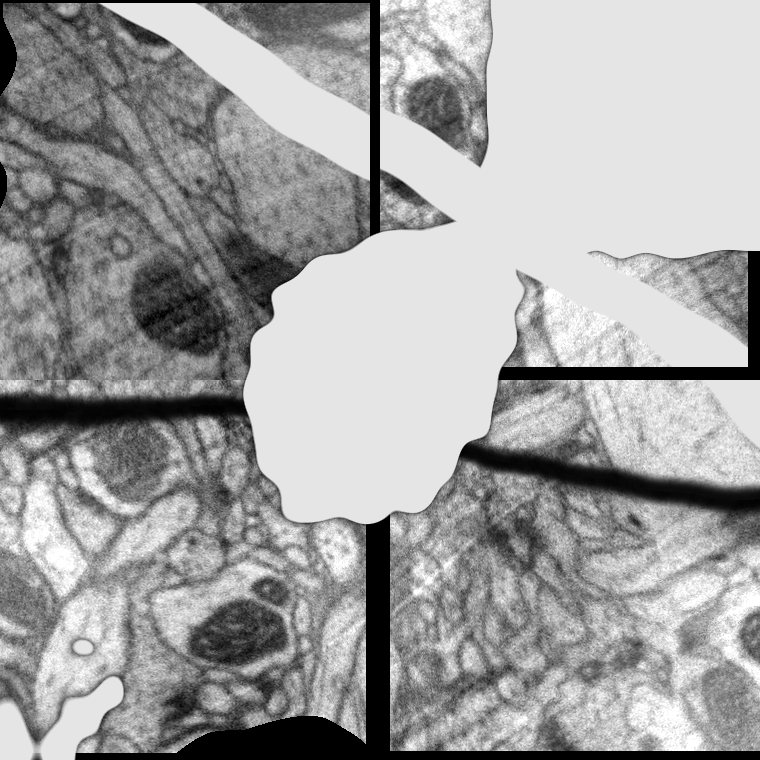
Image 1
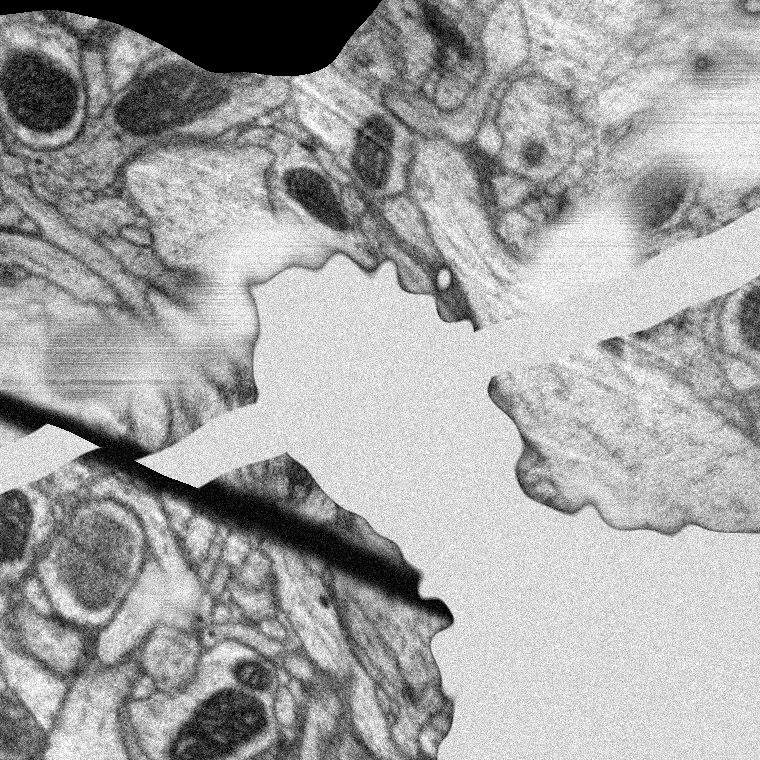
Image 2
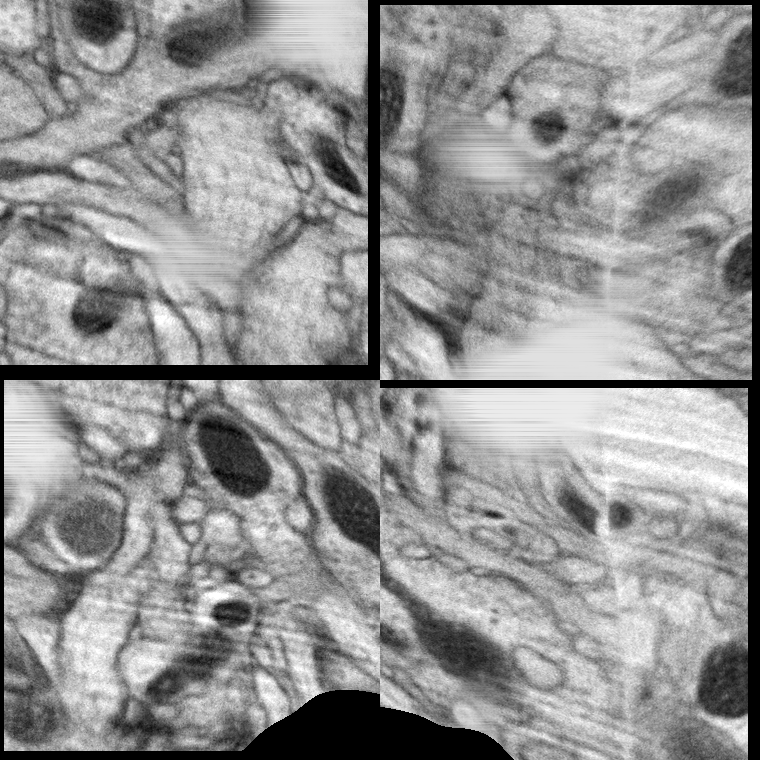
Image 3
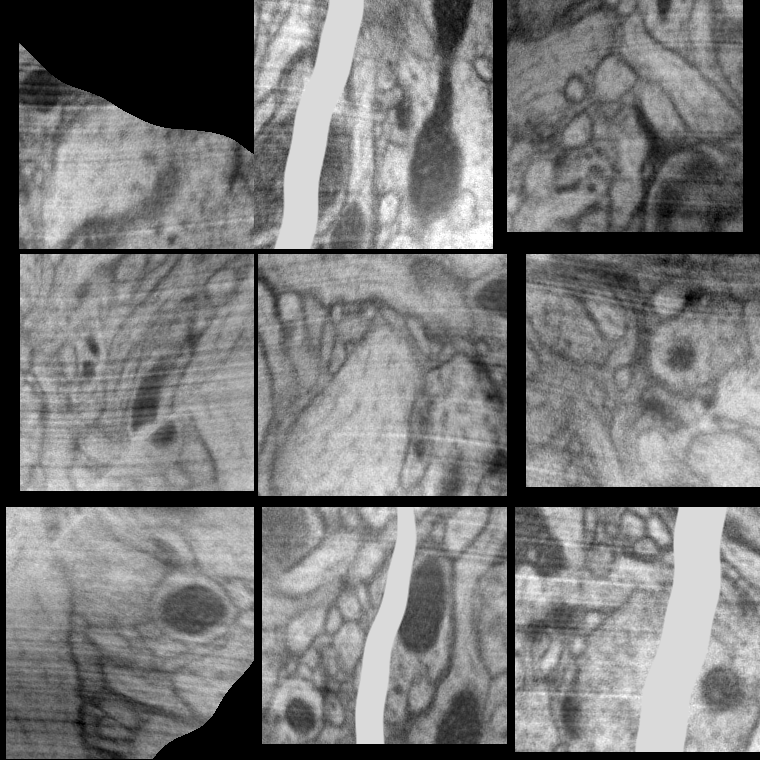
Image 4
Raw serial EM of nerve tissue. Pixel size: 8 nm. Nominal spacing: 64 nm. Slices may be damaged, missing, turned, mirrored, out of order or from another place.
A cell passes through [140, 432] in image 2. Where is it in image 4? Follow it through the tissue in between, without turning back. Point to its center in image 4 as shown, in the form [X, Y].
[461, 530]

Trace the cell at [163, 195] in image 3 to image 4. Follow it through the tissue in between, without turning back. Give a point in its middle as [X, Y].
[315, 315]

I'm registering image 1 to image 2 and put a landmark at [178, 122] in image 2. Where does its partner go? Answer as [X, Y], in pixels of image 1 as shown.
[303, 27]

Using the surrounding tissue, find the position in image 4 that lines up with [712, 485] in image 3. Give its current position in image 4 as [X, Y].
[244, 484]

